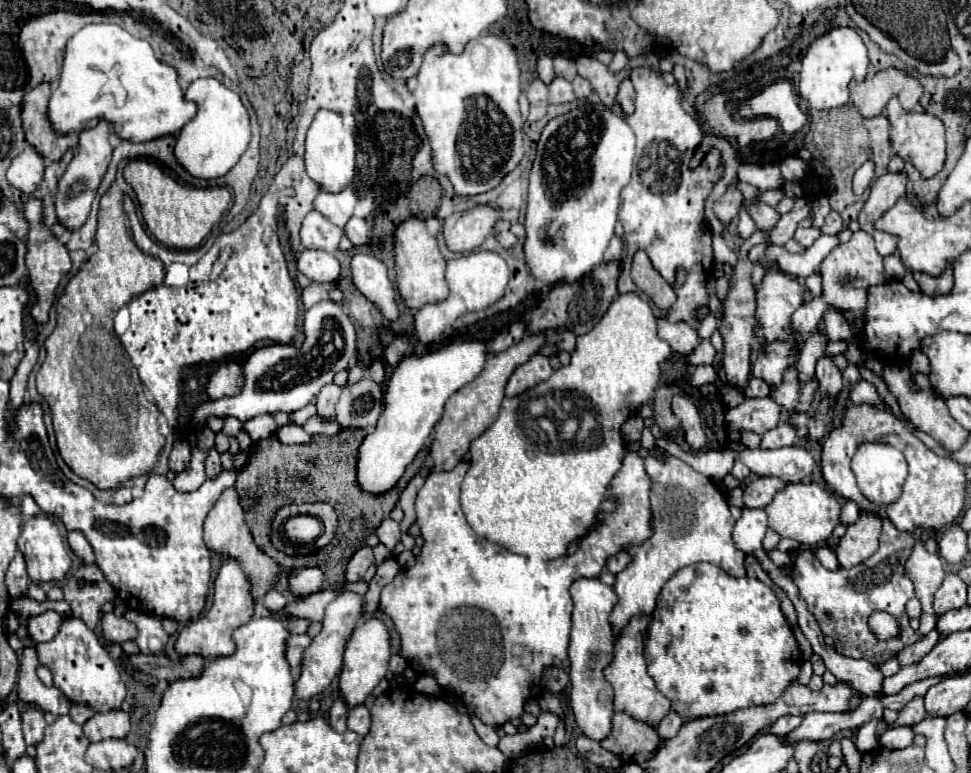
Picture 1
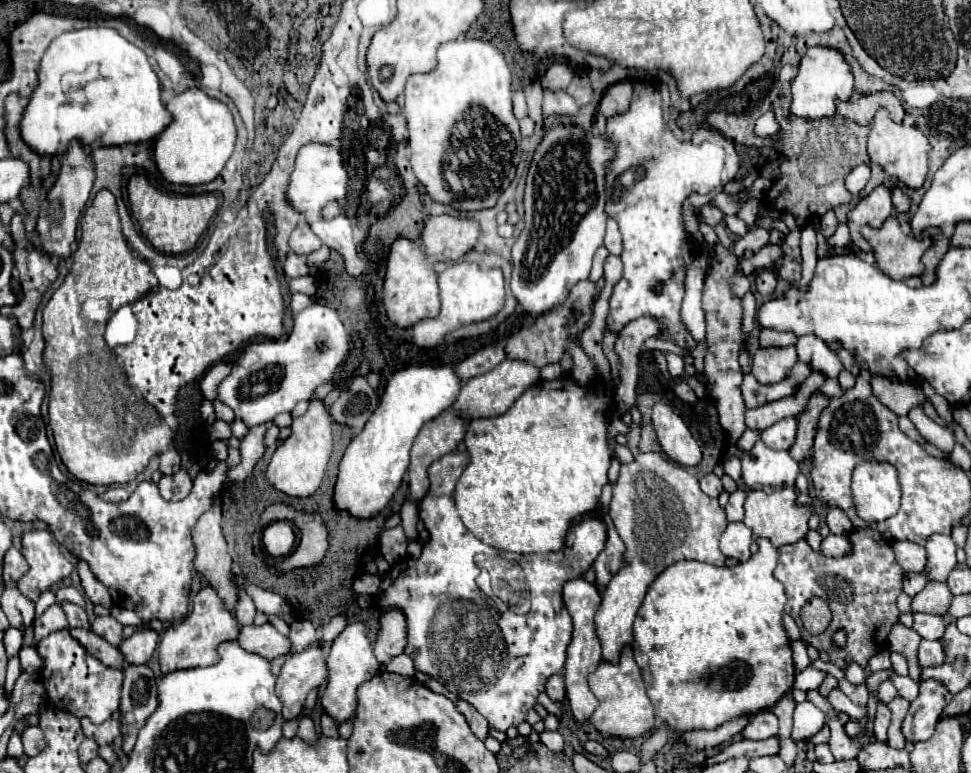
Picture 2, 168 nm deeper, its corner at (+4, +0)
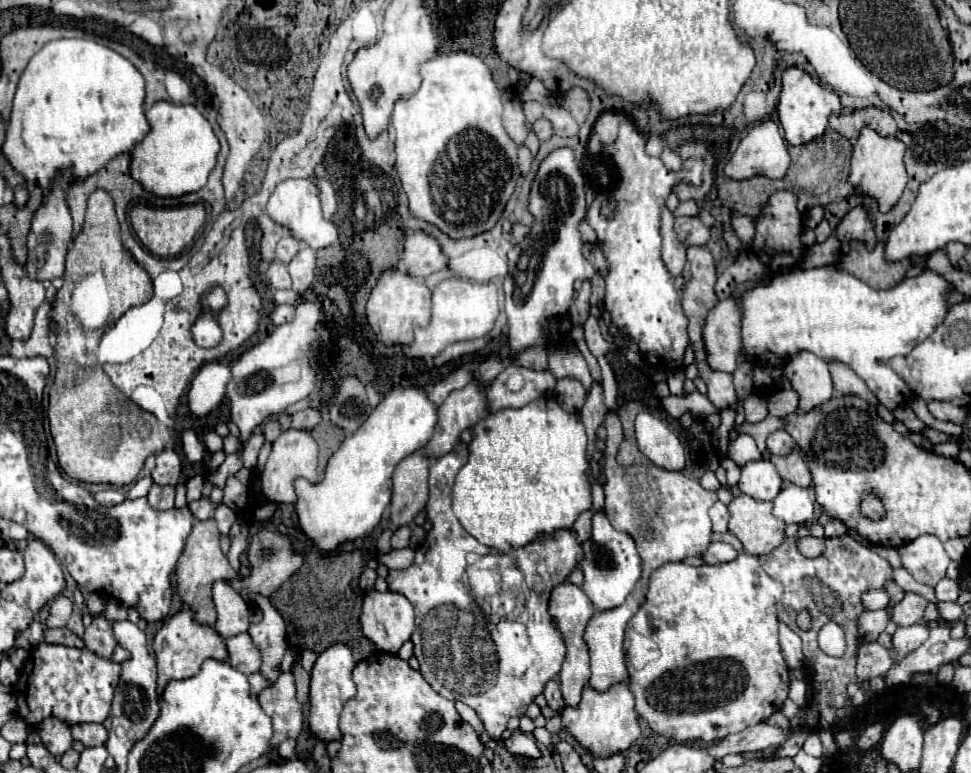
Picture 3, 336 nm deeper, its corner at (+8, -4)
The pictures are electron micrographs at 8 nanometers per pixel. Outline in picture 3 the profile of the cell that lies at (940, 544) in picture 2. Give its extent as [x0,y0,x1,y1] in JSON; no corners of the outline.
[898,535,950,587]

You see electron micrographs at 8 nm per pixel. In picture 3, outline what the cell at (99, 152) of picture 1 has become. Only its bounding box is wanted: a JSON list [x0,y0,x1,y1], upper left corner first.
[26,177,72,281]

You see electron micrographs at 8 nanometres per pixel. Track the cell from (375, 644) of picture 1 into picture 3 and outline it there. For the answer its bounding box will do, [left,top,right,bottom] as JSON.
[310,645,356,743]

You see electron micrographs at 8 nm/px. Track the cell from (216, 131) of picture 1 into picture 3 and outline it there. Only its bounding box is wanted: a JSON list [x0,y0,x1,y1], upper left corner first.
[130,101,220,197]

